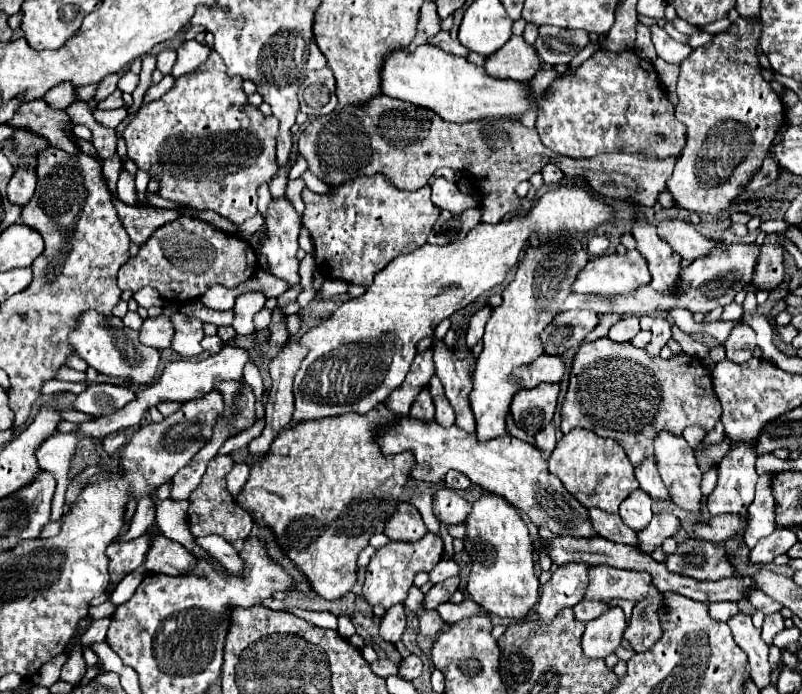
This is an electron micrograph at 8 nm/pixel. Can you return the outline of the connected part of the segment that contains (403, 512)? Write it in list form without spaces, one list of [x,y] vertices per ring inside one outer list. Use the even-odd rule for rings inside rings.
[[[401,503],[397,513],[393,513],[391,521],[387,521],[387,529],[383,531],[391,541],[417,541],[425,535],[427,527],[419,515],[419,511],[409,505]]]

